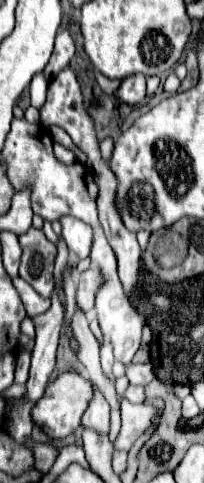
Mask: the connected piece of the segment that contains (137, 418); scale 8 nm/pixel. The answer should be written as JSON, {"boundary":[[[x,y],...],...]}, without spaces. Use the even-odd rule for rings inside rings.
{"boundary":[[[126,399],[121,401],[120,408],[122,429],[116,437],[116,441],[112,443],[112,447],[118,451],[128,451],[134,445],[134,441],[148,429],[148,425],[154,417],[154,409],[146,407],[146,405],[128,403]]]}

